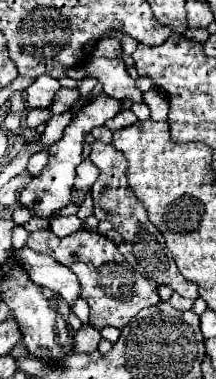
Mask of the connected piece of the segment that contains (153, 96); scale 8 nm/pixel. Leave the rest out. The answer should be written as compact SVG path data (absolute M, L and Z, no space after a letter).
M154 87L152 91L144 93L144 103L150 107L152 119L156 119L156 121L166 119L166 115L168 115L168 95L162 89Z

